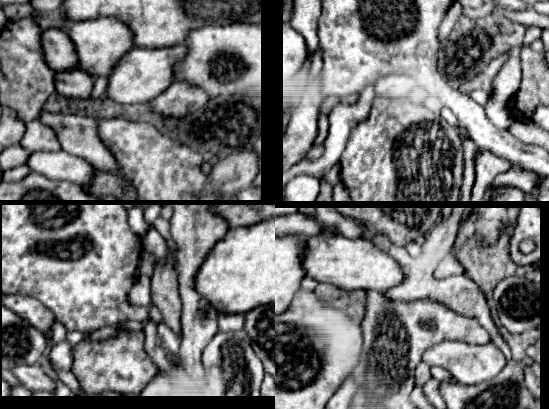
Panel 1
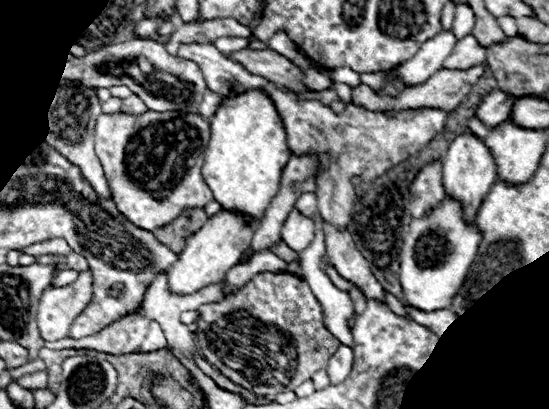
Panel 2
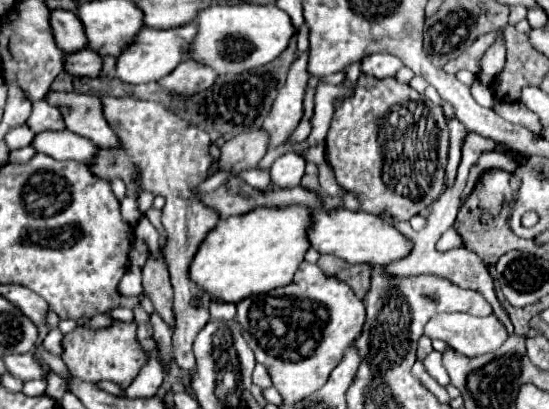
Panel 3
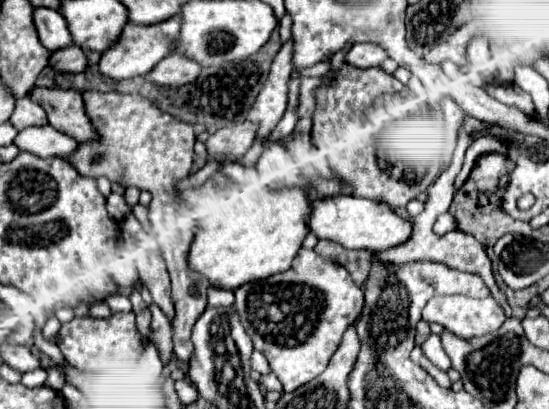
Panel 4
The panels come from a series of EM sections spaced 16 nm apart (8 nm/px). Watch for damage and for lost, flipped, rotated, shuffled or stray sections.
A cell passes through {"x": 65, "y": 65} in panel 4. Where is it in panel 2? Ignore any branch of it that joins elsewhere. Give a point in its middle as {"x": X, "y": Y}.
{"x": 498, "y": 104}

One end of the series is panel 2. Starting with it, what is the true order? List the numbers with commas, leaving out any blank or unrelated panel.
2, 1, 3, 4

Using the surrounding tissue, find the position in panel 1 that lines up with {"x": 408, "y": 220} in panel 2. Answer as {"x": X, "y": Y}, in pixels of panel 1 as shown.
{"x": 212, "y": 102}

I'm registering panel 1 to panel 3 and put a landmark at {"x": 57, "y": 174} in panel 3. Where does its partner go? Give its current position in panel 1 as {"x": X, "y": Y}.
{"x": 50, "y": 194}

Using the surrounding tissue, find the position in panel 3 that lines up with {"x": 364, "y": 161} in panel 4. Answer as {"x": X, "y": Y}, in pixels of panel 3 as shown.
{"x": 369, "y": 177}

